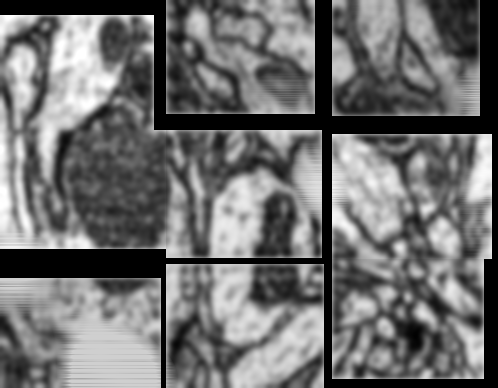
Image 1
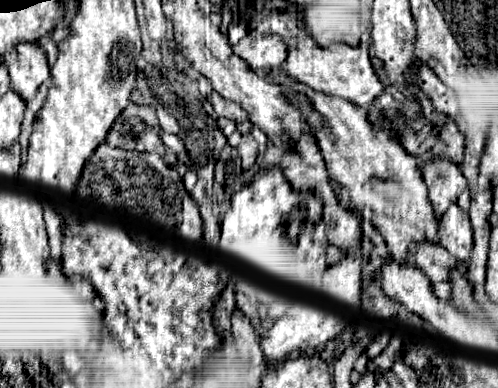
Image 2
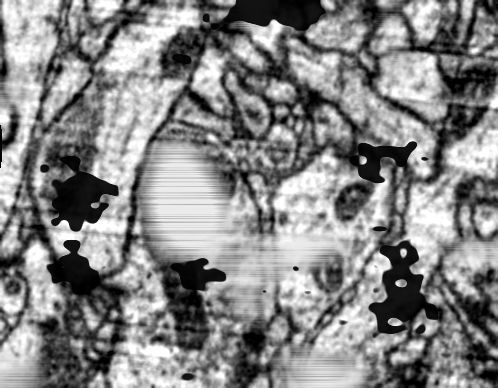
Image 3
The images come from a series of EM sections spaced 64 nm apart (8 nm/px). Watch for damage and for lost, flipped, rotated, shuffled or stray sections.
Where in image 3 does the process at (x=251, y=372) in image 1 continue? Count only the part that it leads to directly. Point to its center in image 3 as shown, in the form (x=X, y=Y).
(x=350, y=356)

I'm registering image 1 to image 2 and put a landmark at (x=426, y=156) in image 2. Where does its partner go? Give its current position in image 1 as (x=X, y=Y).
(x=416, y=163)

